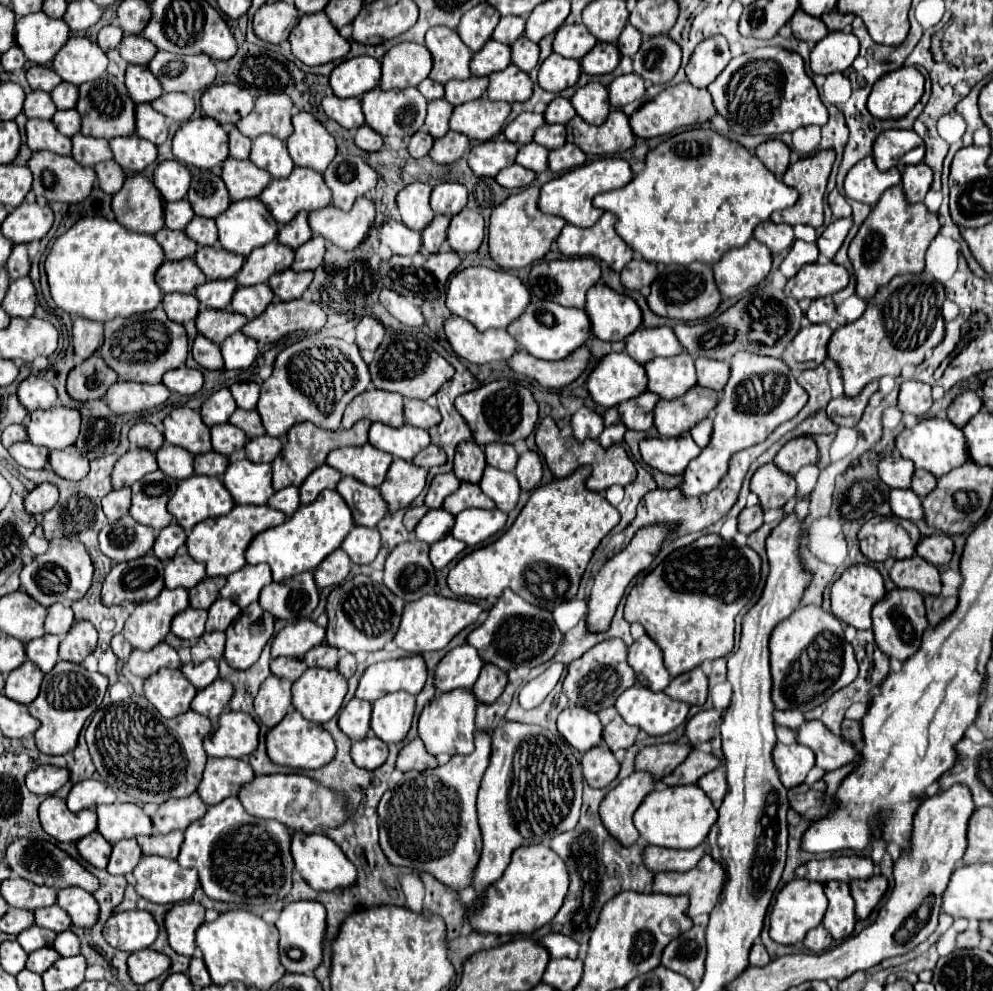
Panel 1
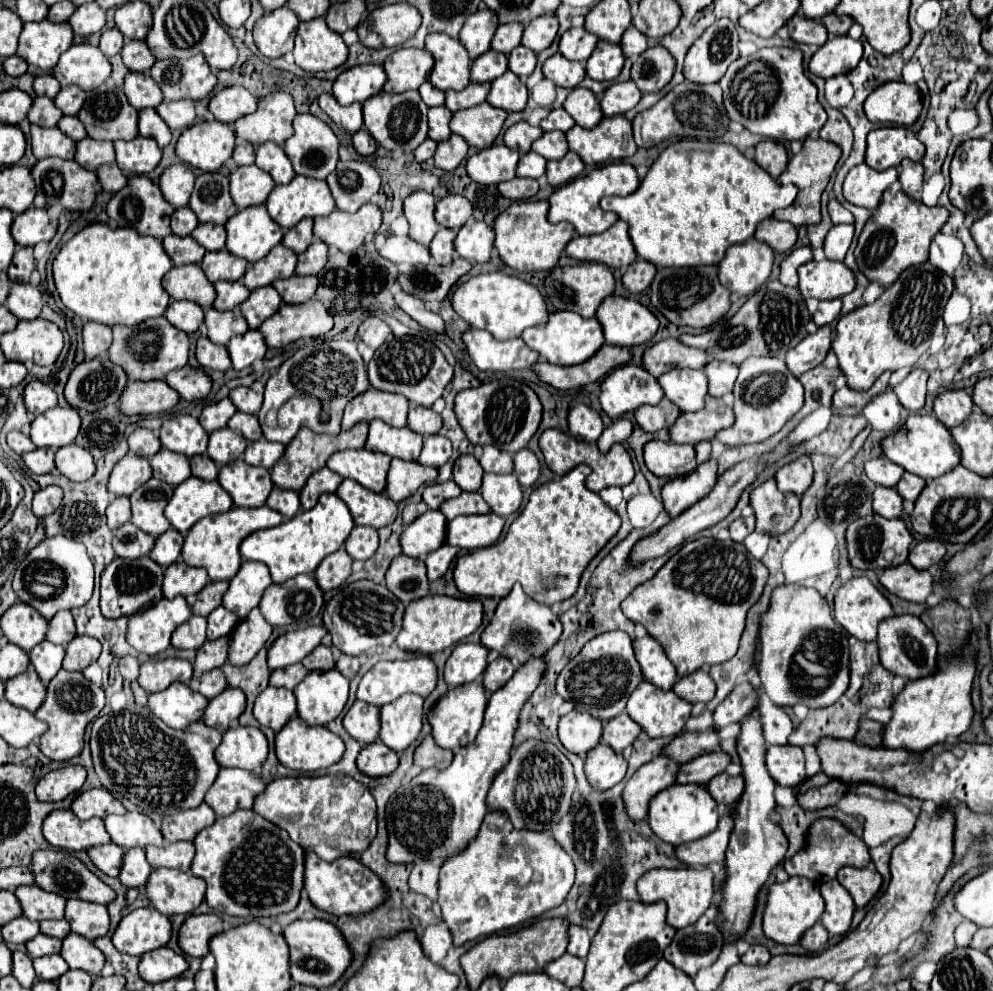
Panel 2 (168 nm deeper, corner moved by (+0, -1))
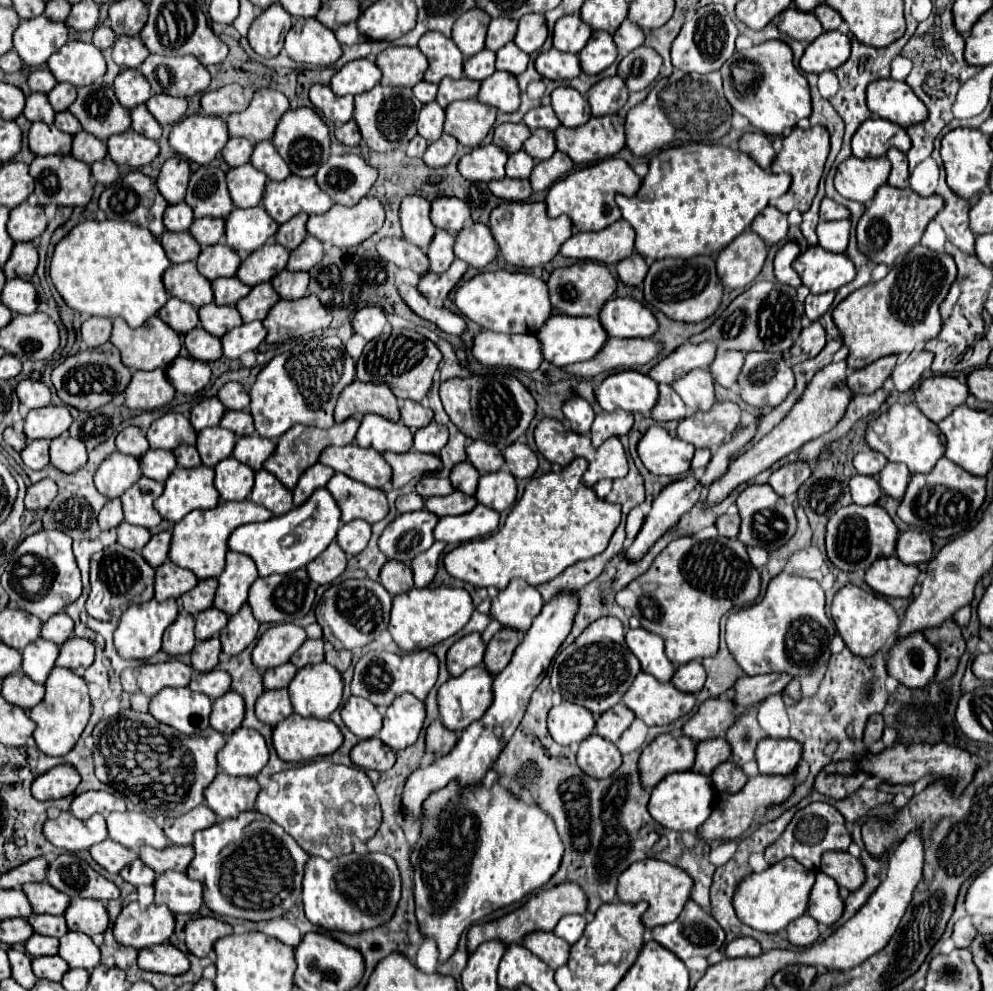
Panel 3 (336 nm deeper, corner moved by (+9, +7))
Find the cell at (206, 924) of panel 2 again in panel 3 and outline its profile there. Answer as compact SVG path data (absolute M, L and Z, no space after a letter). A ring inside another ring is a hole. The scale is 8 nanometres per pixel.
M197 917L185 925L185 945L195 957L207 957L213 949L213 943L225 935L231 935L233 929L229 923L217 917Z

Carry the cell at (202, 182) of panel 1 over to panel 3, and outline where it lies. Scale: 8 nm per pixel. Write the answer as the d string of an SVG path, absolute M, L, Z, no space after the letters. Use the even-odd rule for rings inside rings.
M205 165L191 173L185 203L193 209L195 217L227 217L233 209L225 173L219 167Z

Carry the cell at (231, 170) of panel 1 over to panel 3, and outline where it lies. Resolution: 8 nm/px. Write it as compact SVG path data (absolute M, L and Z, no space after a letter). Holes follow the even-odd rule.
M251 163L245 167L233 167L227 173L227 187L235 207L255 207L263 197L267 175L255 169Z

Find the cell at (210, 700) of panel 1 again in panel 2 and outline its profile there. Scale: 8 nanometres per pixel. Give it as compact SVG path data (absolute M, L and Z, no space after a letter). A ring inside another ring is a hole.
M228 687L224 695L218 695L216 699L210 701L208 713L204 713L204 723L224 733L230 727L230 721L236 721L244 713L244 709L246 695L242 691L234 691L232 687Z

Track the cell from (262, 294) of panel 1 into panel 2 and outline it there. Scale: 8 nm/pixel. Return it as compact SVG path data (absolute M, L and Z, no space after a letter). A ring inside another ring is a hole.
M272 285L254 289L252 295L240 305L244 319L248 321L250 329L258 329L268 317L272 317L282 305L282 297L276 293Z

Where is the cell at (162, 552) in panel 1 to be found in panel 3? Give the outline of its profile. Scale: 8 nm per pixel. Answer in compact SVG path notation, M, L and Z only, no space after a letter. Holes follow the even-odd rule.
M161 531L161 533L155 533L149 539L149 543L143 547L141 553L151 567L159 567L167 559L169 541L171 541L171 531Z

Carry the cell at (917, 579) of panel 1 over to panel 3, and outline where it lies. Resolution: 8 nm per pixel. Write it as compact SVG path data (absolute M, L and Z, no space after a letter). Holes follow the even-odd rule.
M881 557L865 573L865 583L887 597L909 597L917 577L917 565L907 565L897 557Z

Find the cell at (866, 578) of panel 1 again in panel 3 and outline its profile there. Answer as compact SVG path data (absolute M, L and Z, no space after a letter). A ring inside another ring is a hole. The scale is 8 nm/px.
M847 583L843 589L839 589L835 593L833 603L831 603L831 617L837 625L839 635L845 641L845 645L851 651L855 651L855 655L859 655L859 657L881 651L897 631L895 609L885 599L875 597L873 593L857 587L857 585L851 585L851 583Z

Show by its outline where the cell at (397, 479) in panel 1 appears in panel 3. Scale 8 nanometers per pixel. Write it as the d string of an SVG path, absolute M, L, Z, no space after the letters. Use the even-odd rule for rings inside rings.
M413 449L409 453L383 453L383 457L393 469L391 483L395 489L401 489L415 477L423 477L441 469L441 461L437 455L417 453Z

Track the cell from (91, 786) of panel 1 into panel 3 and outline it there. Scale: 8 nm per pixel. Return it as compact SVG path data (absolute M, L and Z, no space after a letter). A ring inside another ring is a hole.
M85 791L81 795L75 795L71 803L71 813L77 819L87 819L93 813L109 815L113 811L125 811L125 809L127 809L125 801L107 791Z

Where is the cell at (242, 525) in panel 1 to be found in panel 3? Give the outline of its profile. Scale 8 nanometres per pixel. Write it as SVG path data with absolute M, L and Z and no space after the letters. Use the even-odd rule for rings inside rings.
M245 499L245 501L223 501L215 509L191 511L173 529L169 559L179 567L191 569L199 579L219 577L223 567L225 567L225 553L227 553L229 535L239 525L255 523L255 521L267 521L271 517L273 517L273 513L269 509L255 505L249 499Z

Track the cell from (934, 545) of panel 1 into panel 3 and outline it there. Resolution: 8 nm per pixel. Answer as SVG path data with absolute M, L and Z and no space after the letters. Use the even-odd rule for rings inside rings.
M905 531L899 539L897 539L897 557L903 563L923 563L929 561L933 555L933 543L931 537L927 533L919 533L919 531Z

